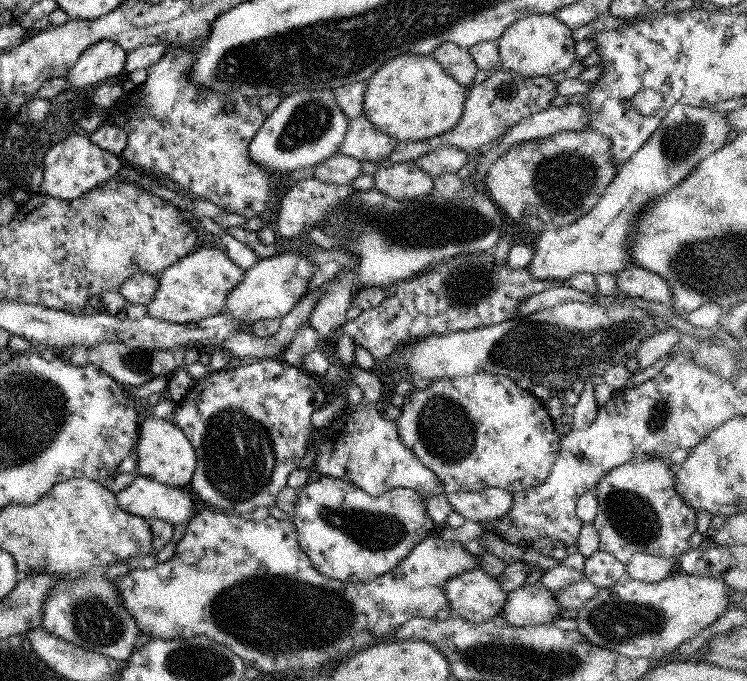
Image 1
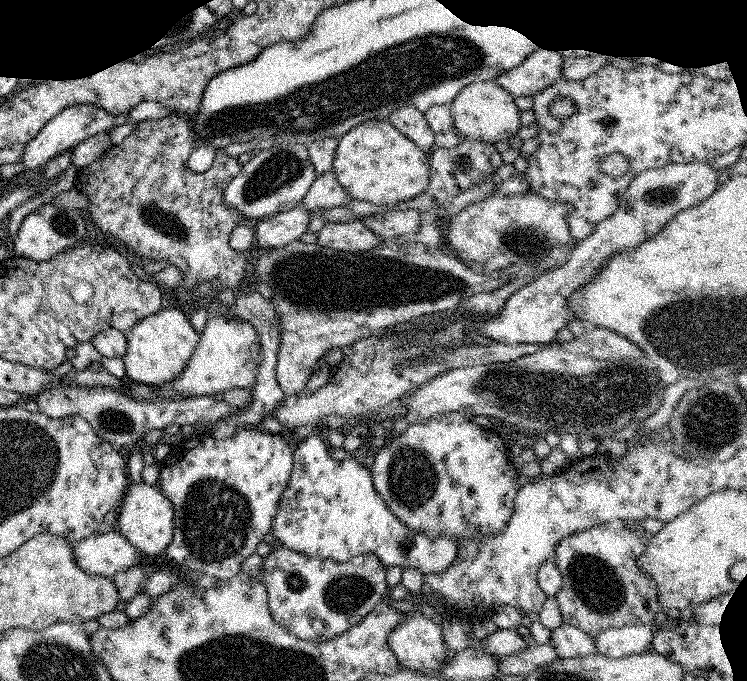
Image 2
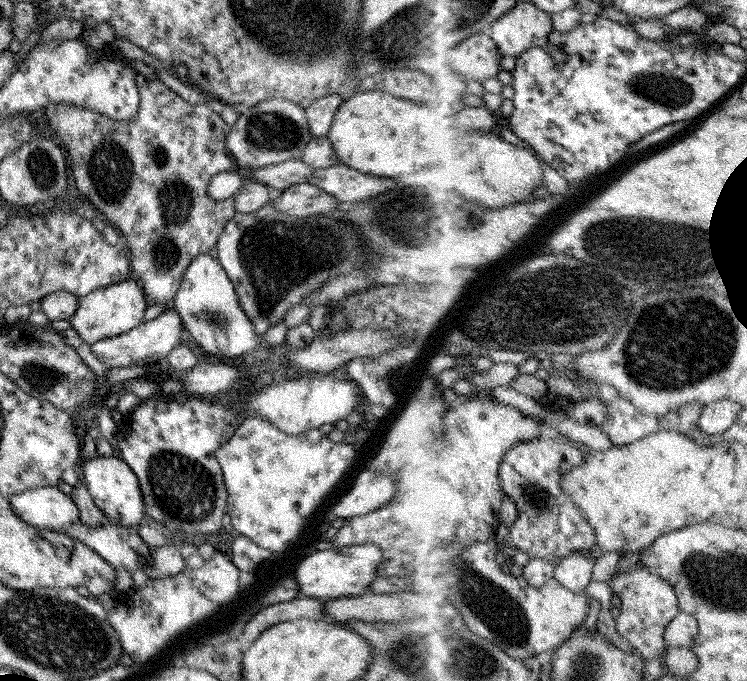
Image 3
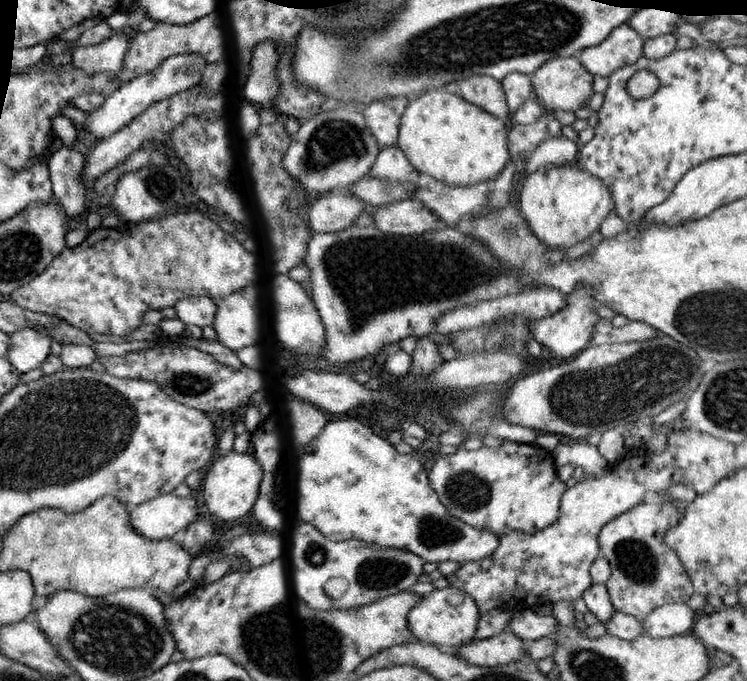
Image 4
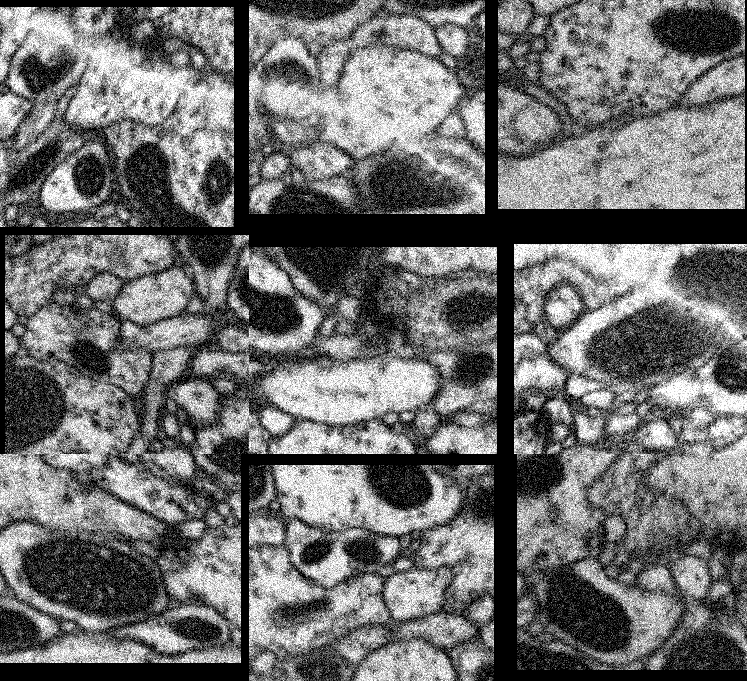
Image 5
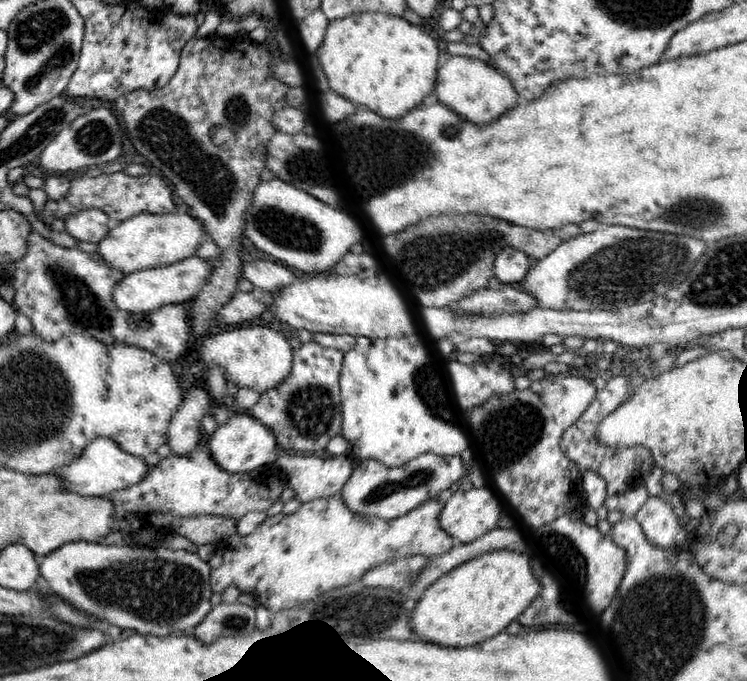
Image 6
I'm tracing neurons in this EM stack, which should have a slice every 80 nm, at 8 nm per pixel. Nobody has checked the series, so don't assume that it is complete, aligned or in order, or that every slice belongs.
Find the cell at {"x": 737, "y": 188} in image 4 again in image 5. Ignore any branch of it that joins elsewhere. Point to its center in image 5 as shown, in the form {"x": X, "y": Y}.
{"x": 734, "y": 77}

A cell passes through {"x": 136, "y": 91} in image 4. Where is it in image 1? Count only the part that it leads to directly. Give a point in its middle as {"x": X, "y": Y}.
{"x": 103, "y": 62}

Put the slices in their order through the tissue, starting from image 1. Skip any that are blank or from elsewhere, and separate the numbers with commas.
1, 2, 4, 3, 5, 6

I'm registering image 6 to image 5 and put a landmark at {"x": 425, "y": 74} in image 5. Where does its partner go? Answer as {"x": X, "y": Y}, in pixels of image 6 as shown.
{"x": 398, "y": 40}

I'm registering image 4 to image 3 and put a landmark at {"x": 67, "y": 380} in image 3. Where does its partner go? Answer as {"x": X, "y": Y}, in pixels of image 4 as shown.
{"x": 211, "y": 384}

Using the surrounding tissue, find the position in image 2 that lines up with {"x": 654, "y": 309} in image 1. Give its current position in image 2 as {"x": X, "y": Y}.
{"x": 640, "y": 373}

